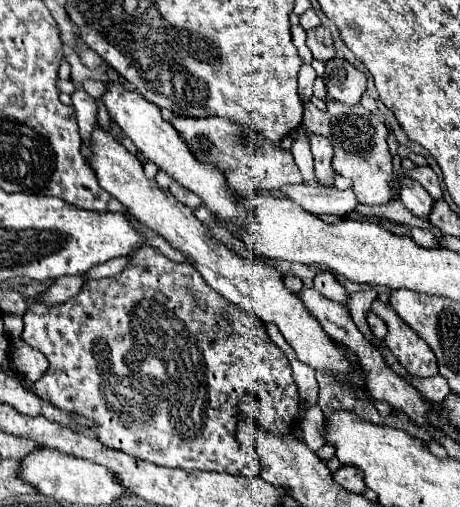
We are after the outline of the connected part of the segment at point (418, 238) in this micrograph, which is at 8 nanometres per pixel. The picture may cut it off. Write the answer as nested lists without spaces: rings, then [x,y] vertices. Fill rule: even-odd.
[[[412,227],[410,237],[412,237],[418,245],[422,245],[422,247],[436,247],[436,237],[434,237],[434,235],[432,235],[432,231],[428,231],[428,229]]]

